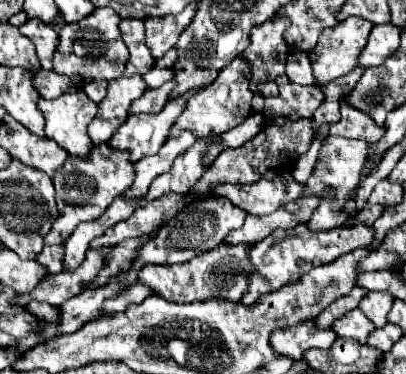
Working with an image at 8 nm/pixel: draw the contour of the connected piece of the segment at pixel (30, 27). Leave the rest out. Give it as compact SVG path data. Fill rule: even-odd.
M28 19L20 33L28 37L36 45L36 55L40 59L42 69L52 69L52 55L58 47L58 33L52 29L52 25L40 21L40 19Z

